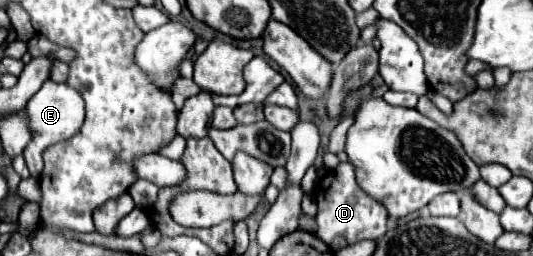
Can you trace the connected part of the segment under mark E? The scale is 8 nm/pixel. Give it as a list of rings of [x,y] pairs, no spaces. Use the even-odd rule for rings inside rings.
[[[47,80],[41,90],[27,102],[27,112],[29,112],[29,128],[31,128],[31,142],[27,144],[23,158],[27,162],[27,168],[31,176],[39,176],[43,170],[43,150],[51,146],[51,142],[61,142],[71,138],[83,124],[85,118],[85,102],[81,94],[71,88],[69,84],[57,84],[53,80]]]

